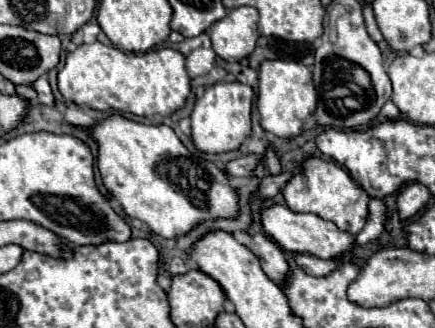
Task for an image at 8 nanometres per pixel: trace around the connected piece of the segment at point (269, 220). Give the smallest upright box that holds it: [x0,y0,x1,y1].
[261,205,353,259]

